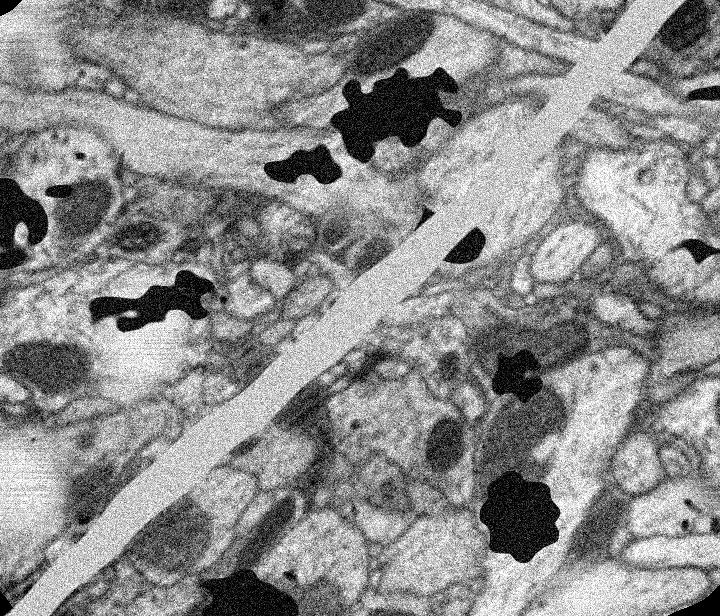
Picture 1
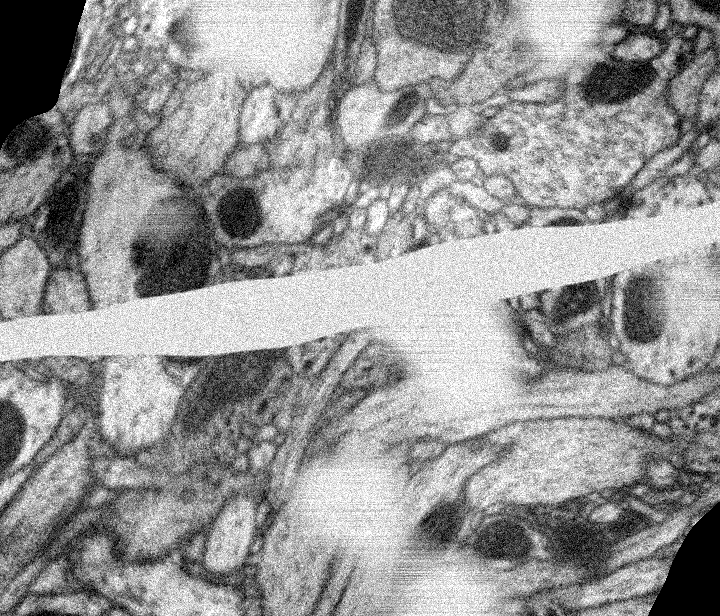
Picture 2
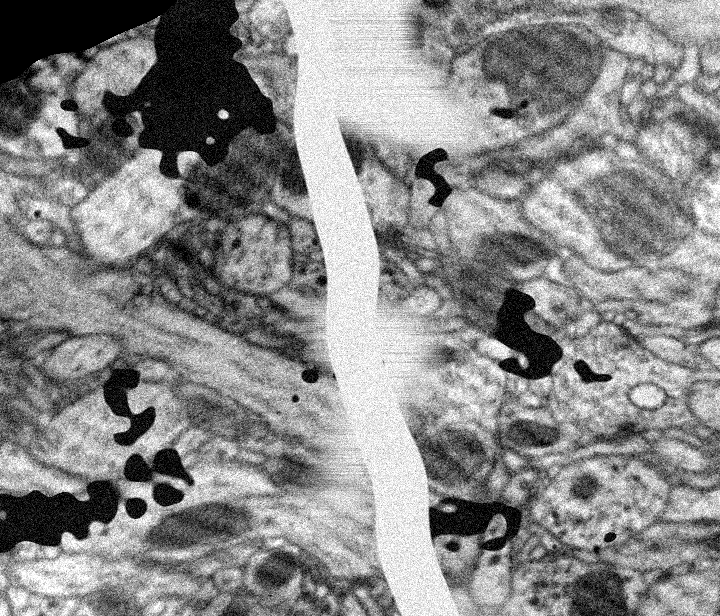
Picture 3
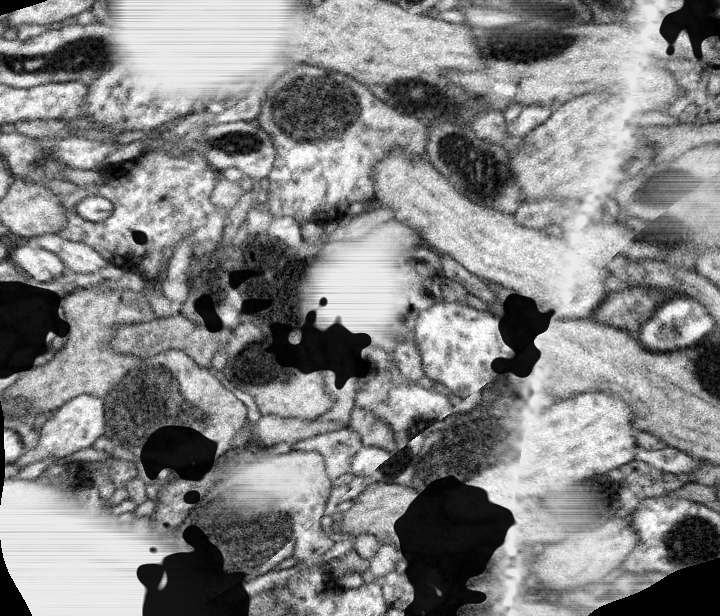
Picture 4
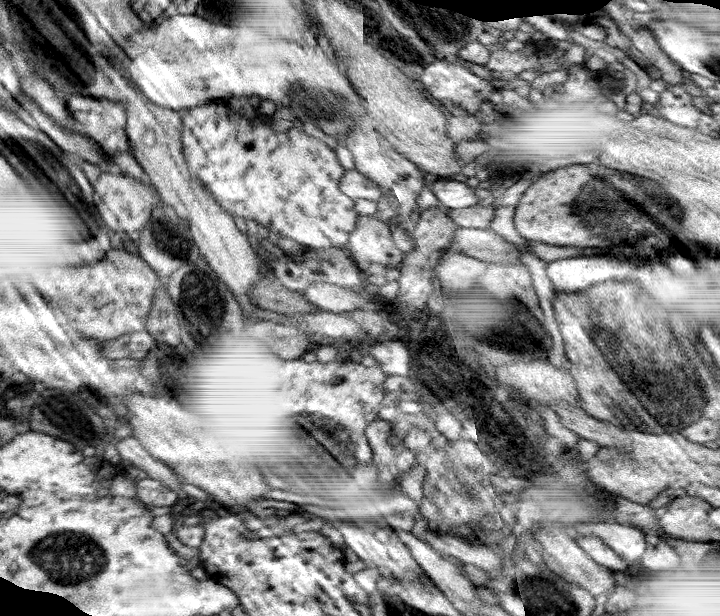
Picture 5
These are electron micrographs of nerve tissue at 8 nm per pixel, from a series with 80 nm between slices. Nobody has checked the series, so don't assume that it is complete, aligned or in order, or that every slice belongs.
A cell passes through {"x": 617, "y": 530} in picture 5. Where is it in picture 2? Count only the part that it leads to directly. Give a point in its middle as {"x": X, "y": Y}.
{"x": 637, "y": 48}

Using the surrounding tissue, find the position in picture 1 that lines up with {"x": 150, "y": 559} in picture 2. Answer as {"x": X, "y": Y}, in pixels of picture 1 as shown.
{"x": 649, "y": 251}

